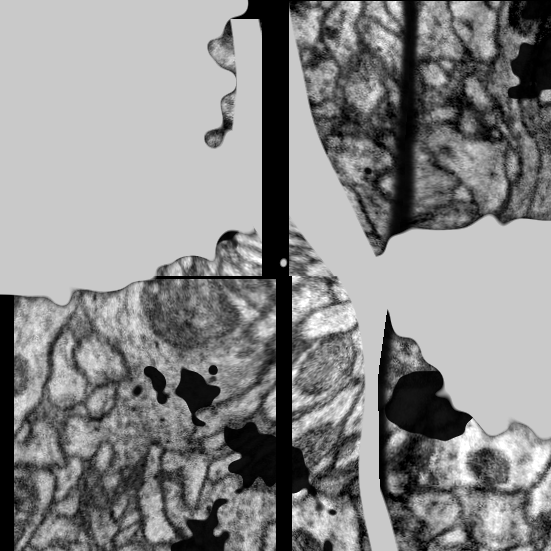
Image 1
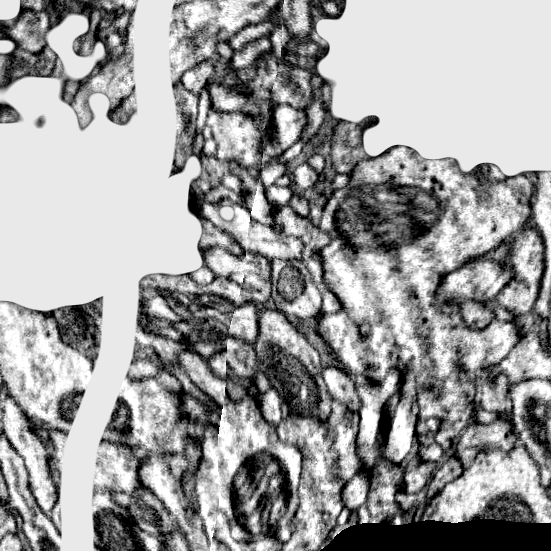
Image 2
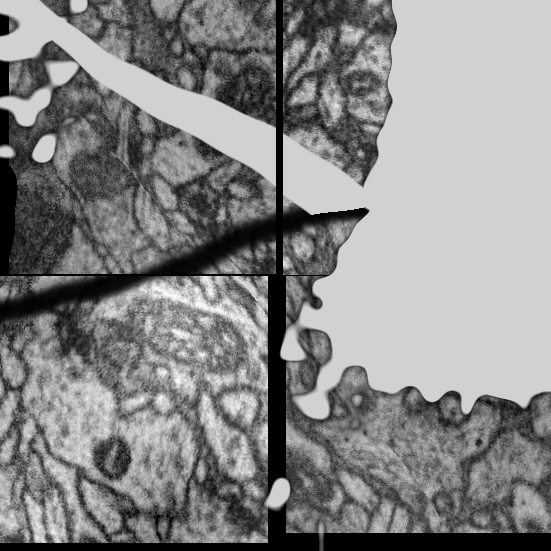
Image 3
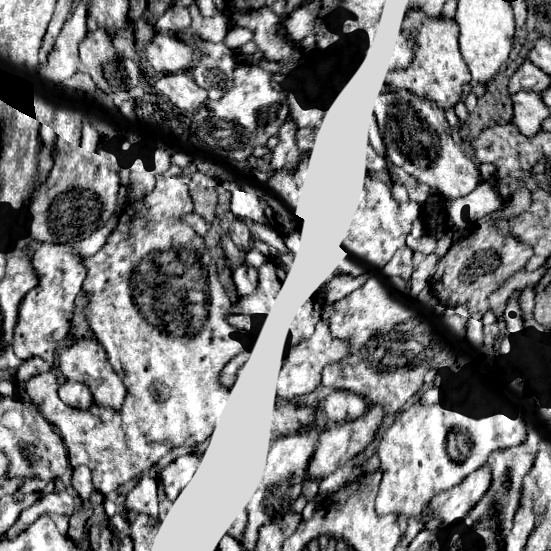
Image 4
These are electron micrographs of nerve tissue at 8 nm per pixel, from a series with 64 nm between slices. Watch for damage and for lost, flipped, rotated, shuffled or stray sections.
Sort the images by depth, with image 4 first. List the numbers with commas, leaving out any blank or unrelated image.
4, 3, 2, 1

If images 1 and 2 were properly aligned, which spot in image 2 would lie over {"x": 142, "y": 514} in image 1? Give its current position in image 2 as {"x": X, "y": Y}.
{"x": 410, "y": 433}

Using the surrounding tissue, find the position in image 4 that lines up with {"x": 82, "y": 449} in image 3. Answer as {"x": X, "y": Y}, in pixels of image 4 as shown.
{"x": 497, "y": 433}

